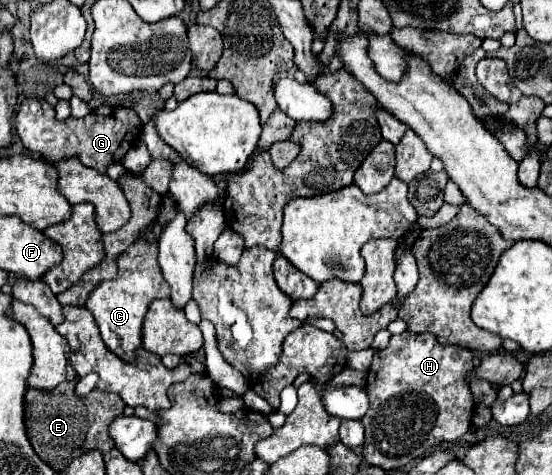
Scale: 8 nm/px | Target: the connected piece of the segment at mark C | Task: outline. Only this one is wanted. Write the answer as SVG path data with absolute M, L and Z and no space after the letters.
M134 241L126 251L116 257L118 277L112 281L102 281L88 297L86 309L94 315L100 335L106 347L120 359L132 363L136 361L136 349L142 347L142 323L152 301L170 297L170 287L164 283L164 275L158 265L158 247L146 245L144 241Z

